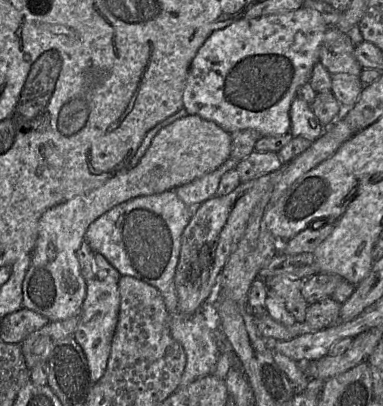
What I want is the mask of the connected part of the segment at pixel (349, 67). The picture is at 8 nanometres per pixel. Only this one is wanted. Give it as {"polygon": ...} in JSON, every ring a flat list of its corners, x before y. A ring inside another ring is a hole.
{"polygon":[[331,27,319,51,319,62,331,73,359,77,363,67,355,57,355,44,339,28]]}

